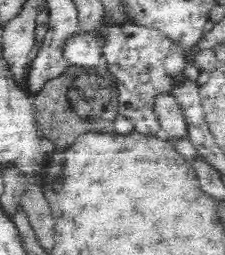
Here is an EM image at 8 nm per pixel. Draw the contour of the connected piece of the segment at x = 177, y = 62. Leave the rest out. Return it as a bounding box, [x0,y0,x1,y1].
[104,24,185,136]

